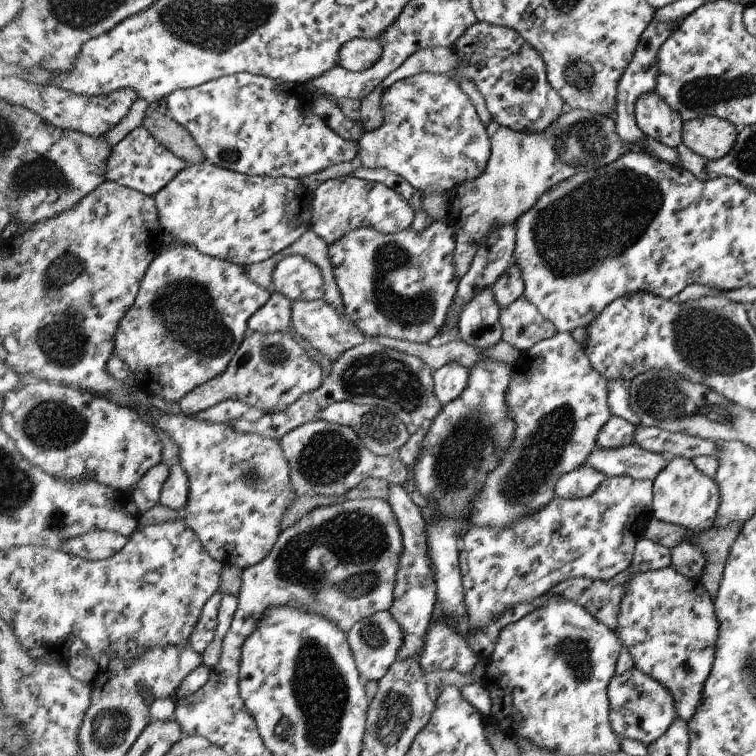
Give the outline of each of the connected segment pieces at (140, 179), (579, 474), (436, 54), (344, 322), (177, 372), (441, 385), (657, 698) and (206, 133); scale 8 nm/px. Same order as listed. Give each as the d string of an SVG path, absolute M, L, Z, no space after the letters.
M143 124L134 129L118 145L108 165L108 181L118 182L130 188L156 196L176 176L190 167L184 158L163 145Z
M584 465L562 476L557 482L557 487L554 488L554 493L556 497L564 500L588 498L607 478L608 476L604 476L596 468Z
M434 46L418 50L414 52L414 55L409 55L409 58L392 75L387 76L380 87L385 90L397 80L420 74L420 72L450 73L450 70L454 70L458 66L458 62L460 62L460 58L458 58L454 47Z
M323 298L292 302L294 330L330 360L338 360L346 350L361 345L366 336L348 318L342 318Z
M180 241L174 248L162 251L150 267L137 303L122 320L116 352L134 370L140 388L168 402L181 403L190 392L222 376L230 368L230 360L249 333L249 321L268 303L271 294L271 289L252 282L241 265L210 256Z
M450 362L438 369L434 380L437 381L438 400L442 404L452 403L465 391L470 370L458 362Z
M632 667L624 674L616 674L609 684L610 724L617 735L640 741L648 746L665 735L678 719L674 708L674 697L666 686L662 686L653 676Z
M241 72L204 83L200 87L178 89L168 97L169 114L192 132L207 160L218 166L248 176L290 177L298 180L320 170L356 160L360 142L348 142L338 136L314 112L315 98L299 83L274 80L262 75Z

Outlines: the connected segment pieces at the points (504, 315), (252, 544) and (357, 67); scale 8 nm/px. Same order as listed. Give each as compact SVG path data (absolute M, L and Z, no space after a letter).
M524 296L514 300L508 308L500 308L502 340L521 351L557 334L553 321L530 304Z
M157 407L150 412L158 426L162 426L180 444L180 458L190 475L192 486L190 502L185 506L182 515L190 528L201 536L208 552L226 566L245 569L262 562L273 550L278 536L284 530L280 524L286 508L299 497L290 486L289 464L281 444L278 444L279 440L262 438L259 434L244 434L234 430L228 423L214 424L194 418L194 415L186 416L184 412L180 416L170 416Z
M357 38L349 40L341 49L338 65L352 72L362 72L372 68L380 60L382 46L379 39Z

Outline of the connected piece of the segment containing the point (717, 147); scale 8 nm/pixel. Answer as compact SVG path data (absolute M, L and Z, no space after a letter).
M704 116L684 122L683 143L704 159L717 161L728 155L737 144L738 132L730 120L718 116Z

